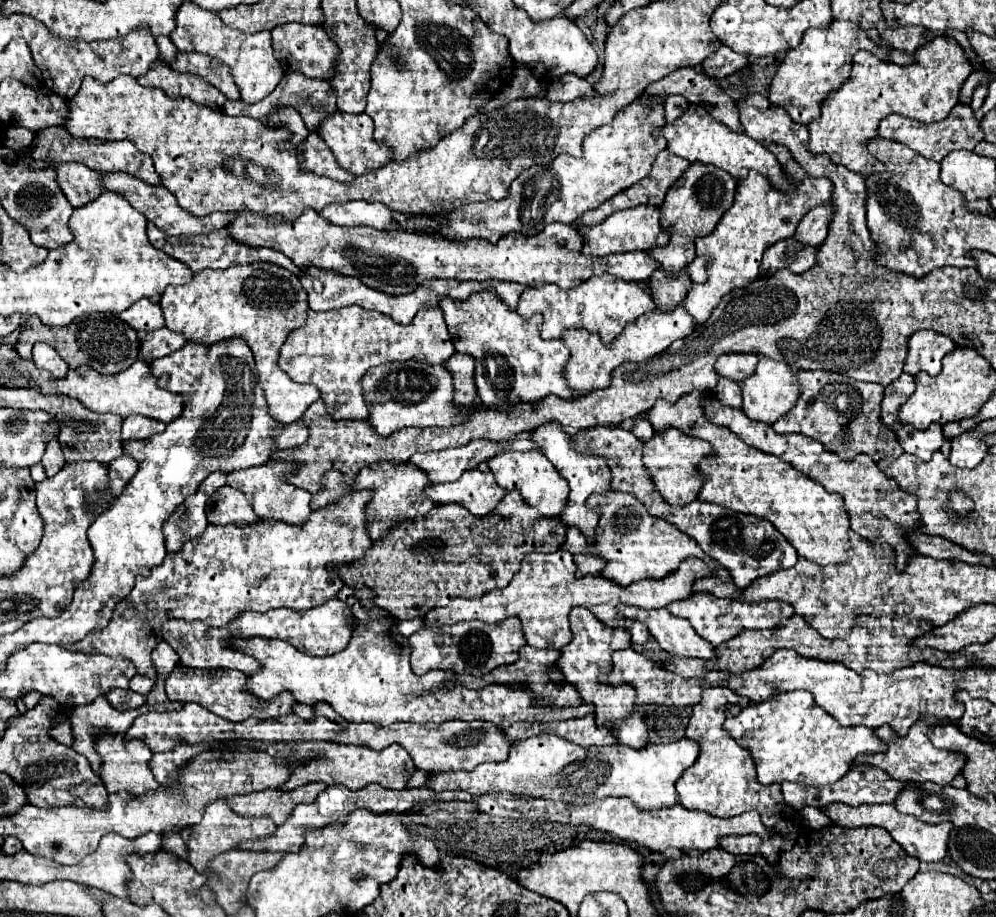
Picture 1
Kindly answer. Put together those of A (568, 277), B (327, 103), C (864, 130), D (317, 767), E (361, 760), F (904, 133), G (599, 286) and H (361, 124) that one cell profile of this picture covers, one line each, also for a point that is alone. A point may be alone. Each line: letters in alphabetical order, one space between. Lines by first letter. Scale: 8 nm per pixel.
A
B
C
D E
F
G
H

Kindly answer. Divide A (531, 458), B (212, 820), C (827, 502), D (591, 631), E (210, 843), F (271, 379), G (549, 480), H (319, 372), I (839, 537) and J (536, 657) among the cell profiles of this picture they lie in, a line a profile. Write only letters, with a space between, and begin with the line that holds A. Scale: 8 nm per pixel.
A G
B E
C I
D
F
H
J

